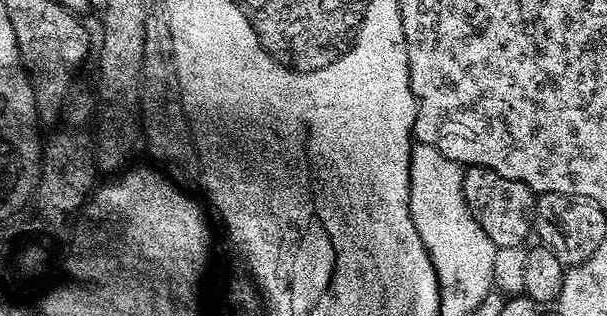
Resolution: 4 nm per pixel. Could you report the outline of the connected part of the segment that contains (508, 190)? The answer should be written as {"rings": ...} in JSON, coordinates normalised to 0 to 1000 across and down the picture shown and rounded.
{"rings":[[[773,525],[766,532],[763,614],[776,677],[783,677],[783,703],[796,715],[802,753],[809,753],[822,791],[855,782],[880,731],[878,680],[885,671],[885,620],[862,576],[832,563],[807,532]]]}

